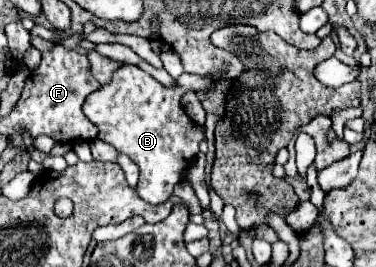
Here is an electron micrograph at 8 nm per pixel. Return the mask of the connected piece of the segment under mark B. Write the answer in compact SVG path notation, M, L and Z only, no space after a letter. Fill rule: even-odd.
M122 65L112 81L100 91L92 93L84 103L84 115L98 127L98 139L110 143L120 153L126 153L140 169L138 195L150 205L160 205L172 197L174 185L198 155L200 141L204 141L204 125L196 125L182 109L180 99L186 91L216 87L220 77L204 79L182 73L182 83L164 87L148 73L134 65Z

